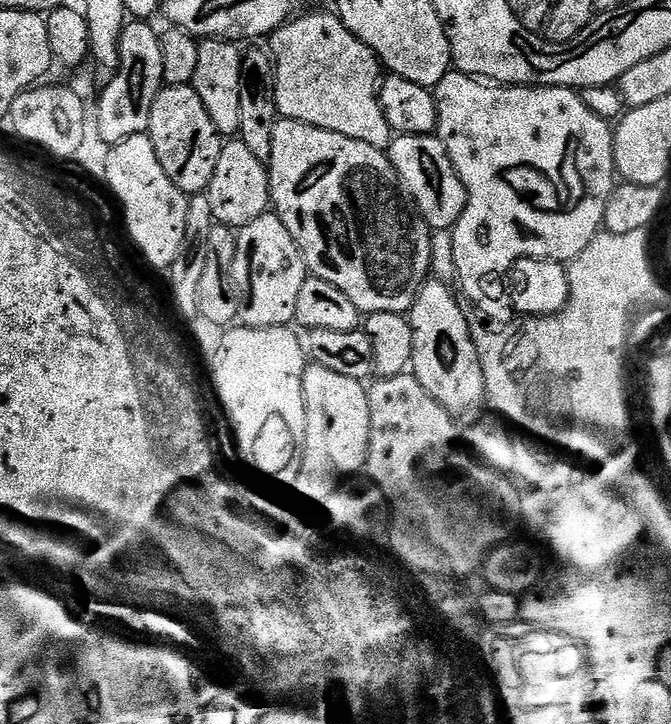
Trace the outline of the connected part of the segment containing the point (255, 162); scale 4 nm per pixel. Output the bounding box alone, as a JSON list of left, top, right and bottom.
[206,139,270,230]

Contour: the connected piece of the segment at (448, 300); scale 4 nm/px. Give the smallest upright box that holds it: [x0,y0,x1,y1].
[410,280,486,417]

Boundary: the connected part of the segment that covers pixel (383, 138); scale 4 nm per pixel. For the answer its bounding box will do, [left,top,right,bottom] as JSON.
[270,12,394,150]

